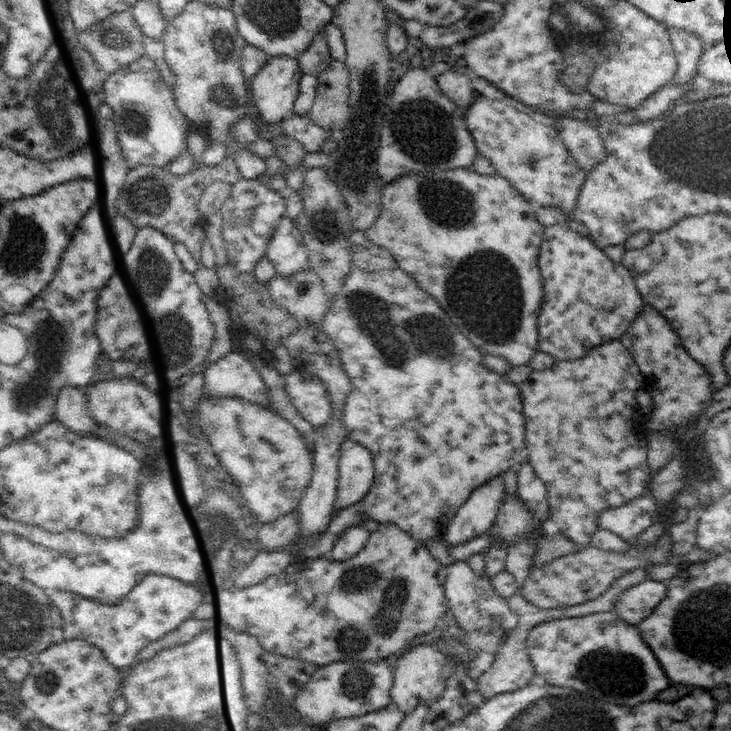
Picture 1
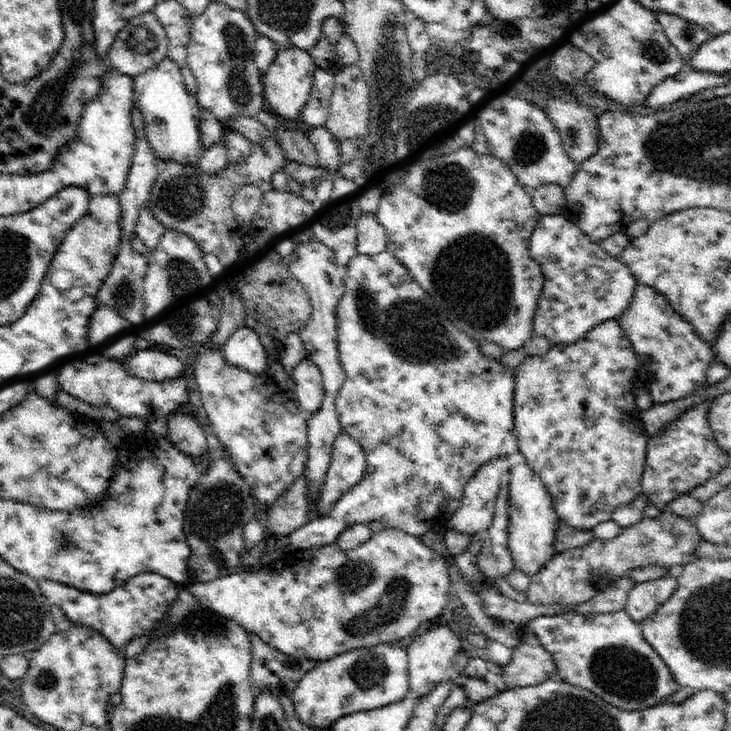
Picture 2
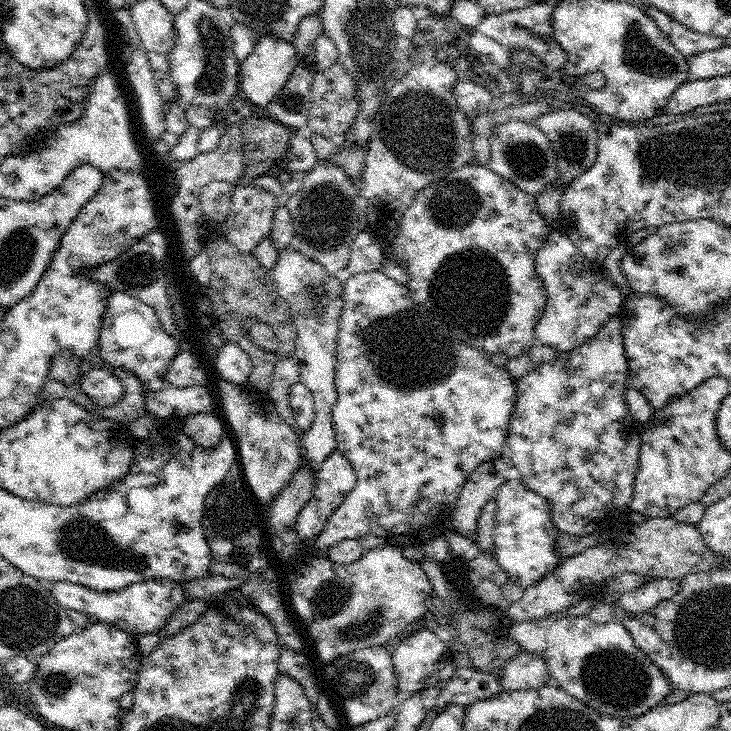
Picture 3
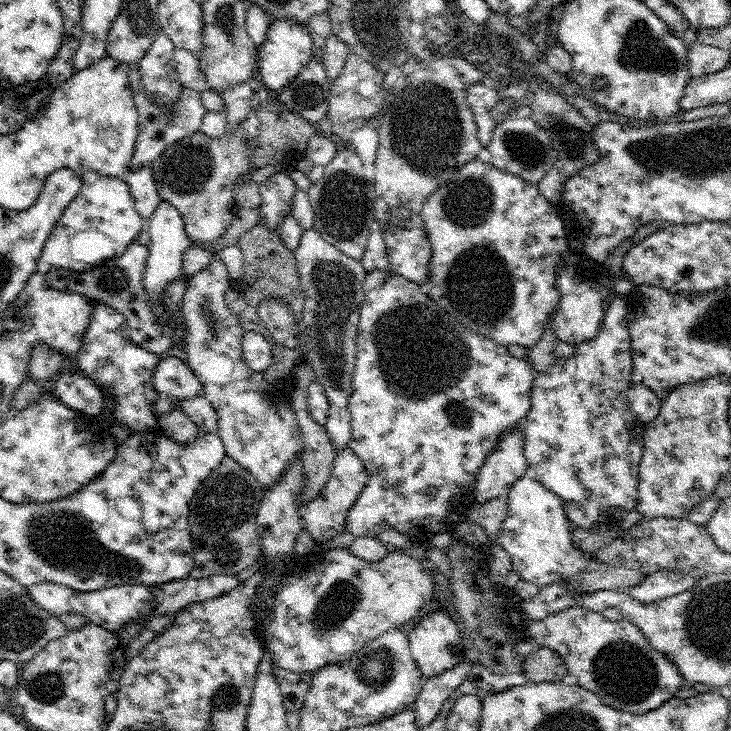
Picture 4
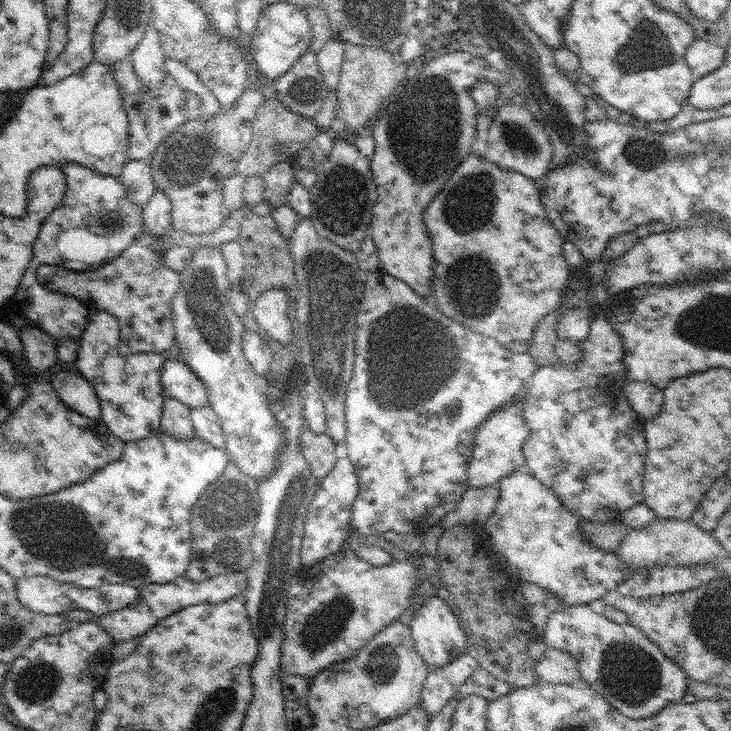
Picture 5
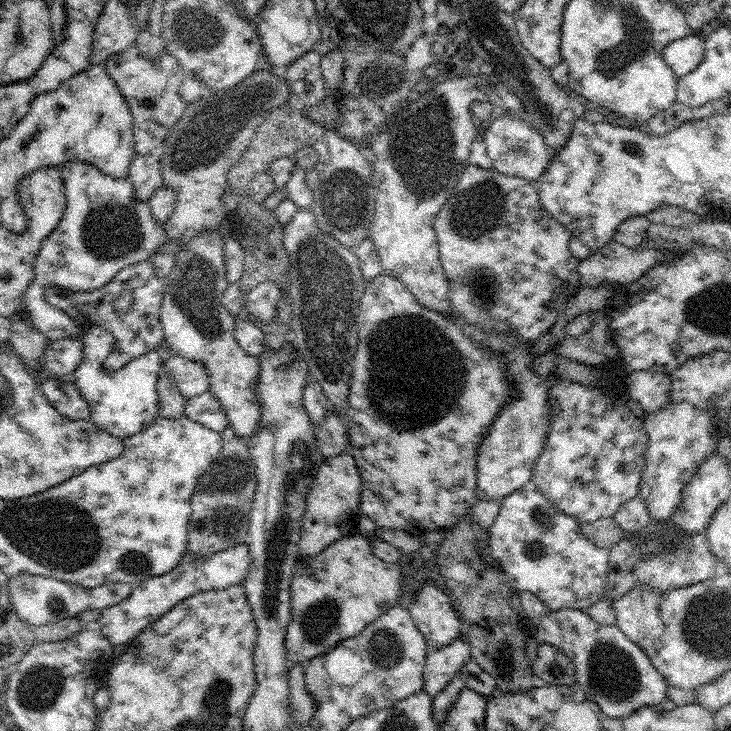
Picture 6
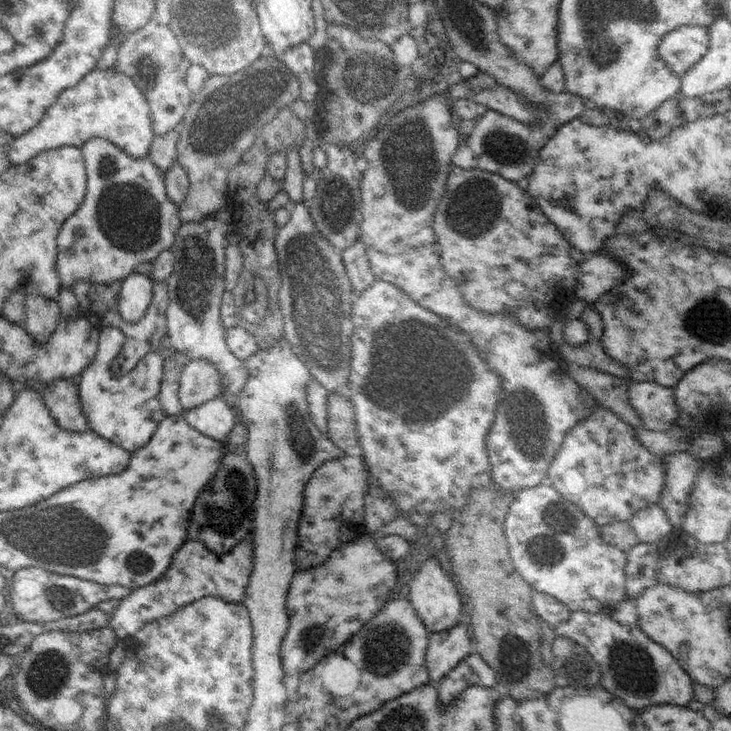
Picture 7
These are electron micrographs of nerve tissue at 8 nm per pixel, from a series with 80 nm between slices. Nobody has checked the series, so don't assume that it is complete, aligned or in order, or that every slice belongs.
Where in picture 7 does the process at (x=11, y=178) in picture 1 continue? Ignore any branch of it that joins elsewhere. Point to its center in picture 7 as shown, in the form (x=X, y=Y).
(x=108, y=105)

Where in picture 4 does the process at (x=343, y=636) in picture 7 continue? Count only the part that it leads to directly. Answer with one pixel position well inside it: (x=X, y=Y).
(x=329, y=606)

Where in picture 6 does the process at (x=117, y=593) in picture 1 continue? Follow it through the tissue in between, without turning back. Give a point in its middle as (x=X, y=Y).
(x=125, y=521)

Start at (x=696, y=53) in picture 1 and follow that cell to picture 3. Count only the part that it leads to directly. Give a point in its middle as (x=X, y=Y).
(x=688, y=41)

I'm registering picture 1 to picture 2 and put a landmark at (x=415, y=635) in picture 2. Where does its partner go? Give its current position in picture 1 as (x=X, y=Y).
(x=402, y=645)

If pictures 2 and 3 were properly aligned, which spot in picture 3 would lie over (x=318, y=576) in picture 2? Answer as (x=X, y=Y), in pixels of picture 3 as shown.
(x=303, y=590)

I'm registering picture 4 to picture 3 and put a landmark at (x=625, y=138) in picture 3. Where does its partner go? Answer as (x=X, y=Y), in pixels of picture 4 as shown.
(x=630, y=136)

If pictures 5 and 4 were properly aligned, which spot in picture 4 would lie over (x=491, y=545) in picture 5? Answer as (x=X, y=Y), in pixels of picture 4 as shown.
(x=494, y=550)

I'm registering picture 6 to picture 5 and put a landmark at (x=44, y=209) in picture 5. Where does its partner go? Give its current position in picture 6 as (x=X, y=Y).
(x=46, y=222)

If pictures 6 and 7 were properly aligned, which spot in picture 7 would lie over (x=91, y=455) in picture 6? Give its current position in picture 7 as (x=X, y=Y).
(x=91, y=467)

